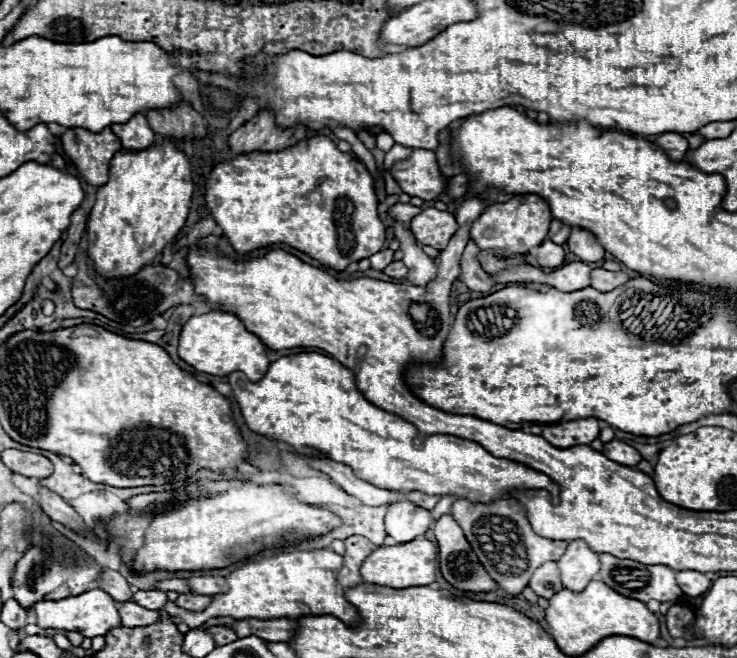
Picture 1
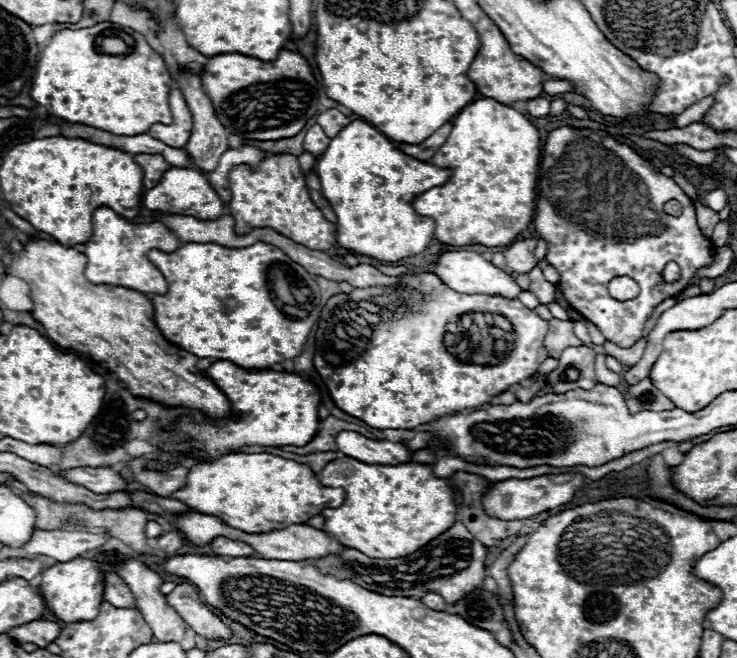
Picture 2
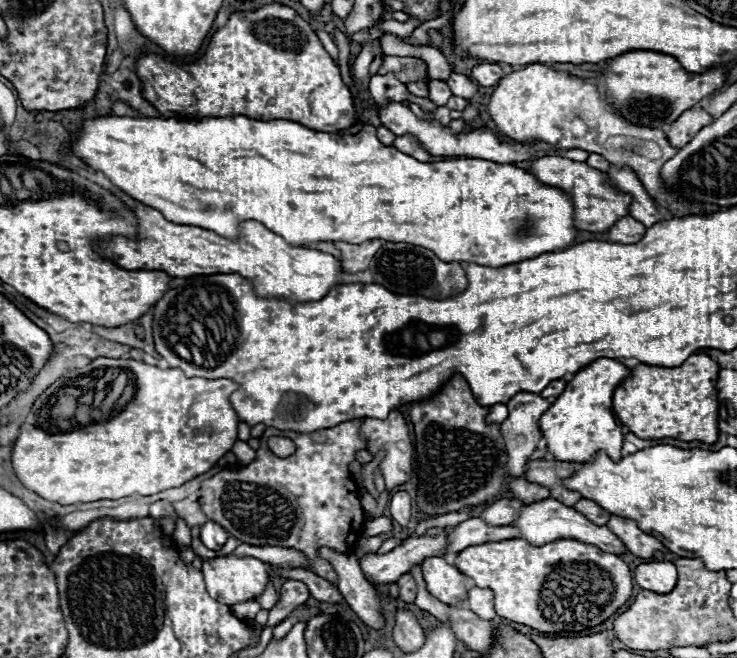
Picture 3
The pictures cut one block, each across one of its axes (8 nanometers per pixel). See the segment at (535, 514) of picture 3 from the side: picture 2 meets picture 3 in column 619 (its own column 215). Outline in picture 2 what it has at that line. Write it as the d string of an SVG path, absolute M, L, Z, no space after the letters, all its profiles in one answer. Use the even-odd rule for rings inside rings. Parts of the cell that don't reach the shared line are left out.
M224 536L214 538L214 540L210 542L210 548L212 548L212 552L218 554L218 556L232 556L232 558L236 558L236 556L252 556L252 554L254 554L252 546L248 546L248 544L244 544L244 542L228 540L228 538L224 538Z

